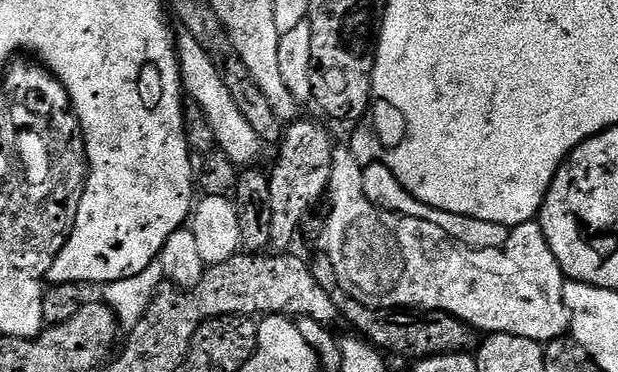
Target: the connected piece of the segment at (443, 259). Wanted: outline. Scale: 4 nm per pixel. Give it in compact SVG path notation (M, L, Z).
M348 146L334 150L327 192L327 203L329 199L333 208L325 223L323 247L324 254L329 255L331 264L335 265L340 286L356 299L371 307L442 311L463 321L474 332L527 337L542 345L562 338L569 331L569 310L563 301L567 280L559 261L555 261L555 253L551 253L551 245L547 245L547 237L543 237L540 222L519 225L510 230L500 245L481 245L478 251L472 251L469 248L472 246L454 239L439 225L431 225L431 221L376 207L363 193L362 166L362 160L353 156Z

